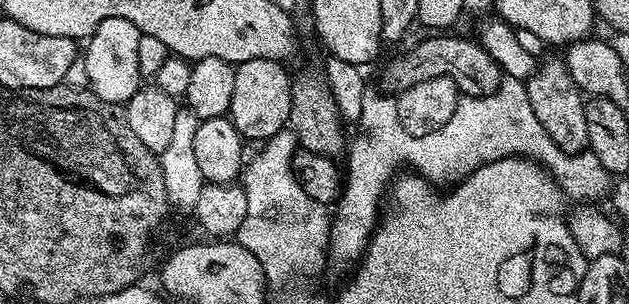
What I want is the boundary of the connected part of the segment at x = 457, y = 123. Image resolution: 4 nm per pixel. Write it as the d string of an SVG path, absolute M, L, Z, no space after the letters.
M503 78L498 91L490 96L465 96L459 98L456 113L452 113L448 125L440 125L436 133L424 137L406 134L400 125L397 102L381 90L367 89L360 128L362 135L353 136L348 147L350 160L344 167L344 188L337 200L330 225L330 246L326 251L324 278L334 283L361 260L366 244L380 219L378 206L383 206L388 184L395 178L398 163L413 169L430 185L457 185L485 163L497 159L533 159L539 167L546 168L558 190L567 200L575 199L578 205L590 205L594 199L607 198L612 187L609 171L592 157L575 157L564 153L544 133L544 125L536 121L532 104L528 102L526 84L521 79Z

